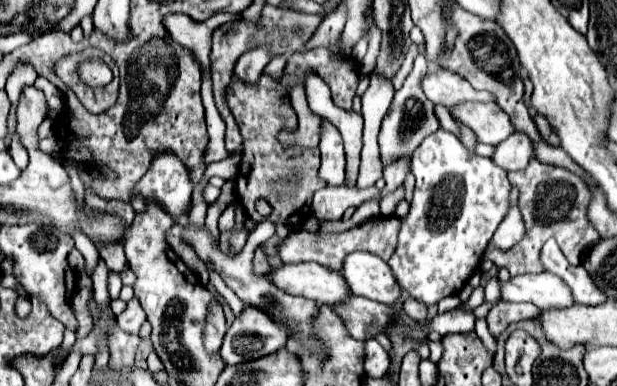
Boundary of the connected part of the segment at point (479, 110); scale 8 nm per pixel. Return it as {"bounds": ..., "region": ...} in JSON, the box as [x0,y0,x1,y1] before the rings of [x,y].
{"bounds":[451,103,515,145],"region":[[[459,103],[451,109],[451,115],[473,129],[479,143],[499,145],[515,133],[511,119],[497,103]]]}

